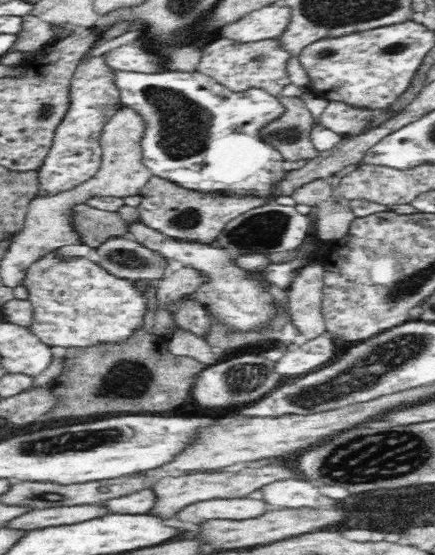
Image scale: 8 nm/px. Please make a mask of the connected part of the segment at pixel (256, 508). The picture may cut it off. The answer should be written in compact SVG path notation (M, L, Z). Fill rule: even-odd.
M217 499L189 505L177 513L181 521L199 523L211 519L251 519L265 511L265 505L255 499Z

